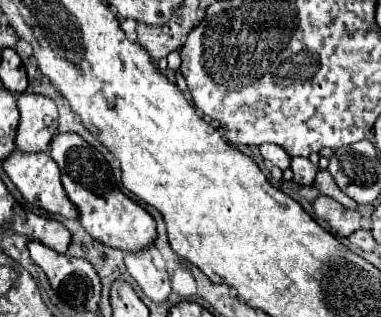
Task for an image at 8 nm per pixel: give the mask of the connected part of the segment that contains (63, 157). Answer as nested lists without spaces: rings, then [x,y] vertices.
[[[58,133],[50,143],[50,155],[58,163],[62,173],[62,185],[68,195],[68,199],[74,203],[80,215],[82,227],[100,243],[108,247],[116,247],[124,253],[128,251],[142,251],[154,245],[156,239],[156,221],[152,215],[128,199],[116,185],[112,171],[102,163],[102,157],[92,151],[88,163],[80,163],[80,149],[92,147],[88,145],[80,135],[76,133]]]

